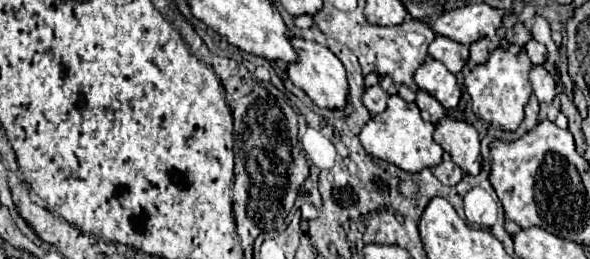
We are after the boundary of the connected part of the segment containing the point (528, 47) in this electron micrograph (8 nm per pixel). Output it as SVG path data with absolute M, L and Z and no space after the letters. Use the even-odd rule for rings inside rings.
M531 39L524 46L524 50L527 52L528 55L532 55L531 60L534 64L543 64L547 60L546 47L534 39Z

